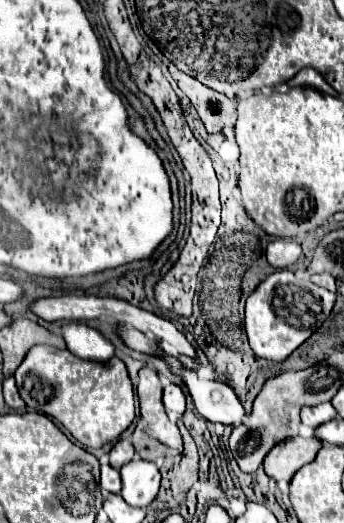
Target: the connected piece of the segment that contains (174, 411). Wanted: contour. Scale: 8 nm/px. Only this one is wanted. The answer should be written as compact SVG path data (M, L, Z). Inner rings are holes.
M177 384L165 386L165 390L163 390L163 404L165 404L165 410L167 410L171 420L181 418L183 412L185 412L185 394L183 394L181 386L177 386Z

